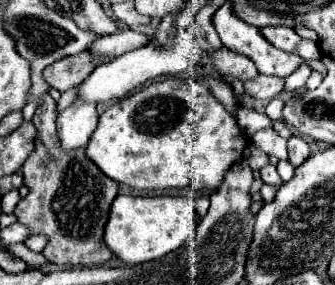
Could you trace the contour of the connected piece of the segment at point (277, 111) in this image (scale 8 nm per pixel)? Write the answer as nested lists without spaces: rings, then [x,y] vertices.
[[[277,96],[277,98],[273,98],[273,100],[267,104],[265,114],[267,114],[273,122],[277,122],[277,120],[281,120],[281,110],[283,110],[283,100]]]

